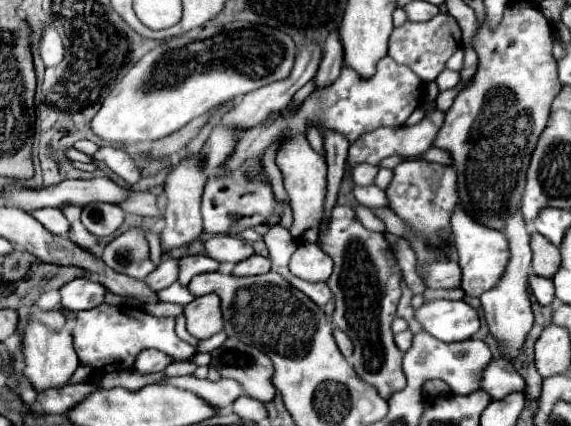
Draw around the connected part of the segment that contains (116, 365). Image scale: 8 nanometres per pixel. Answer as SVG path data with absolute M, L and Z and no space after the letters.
M99 305L89 311L77 313L79 321L73 327L73 344L81 363L89 363L103 373L131 369L135 357L143 349L159 349L169 355L173 361L185 361L197 351L181 341L175 333L173 317L153 317L137 305Z

